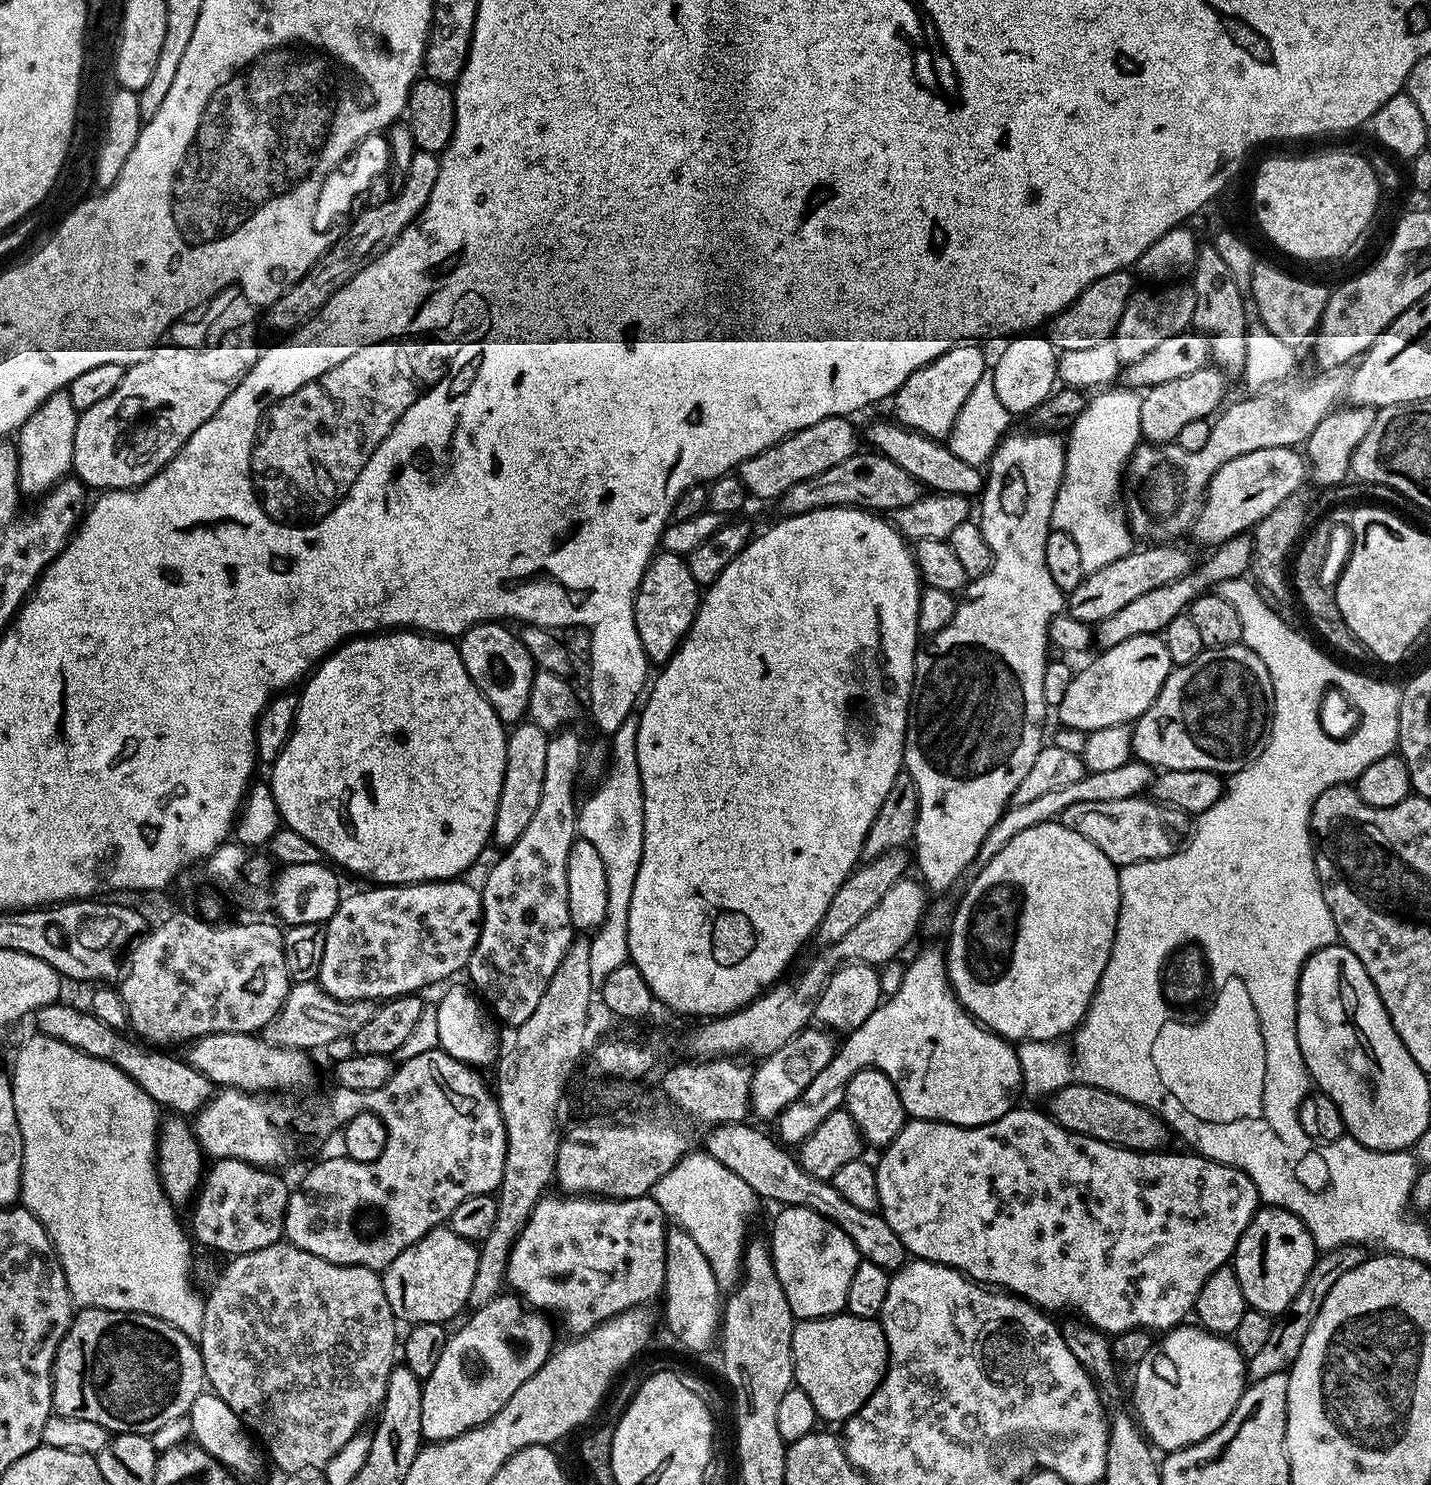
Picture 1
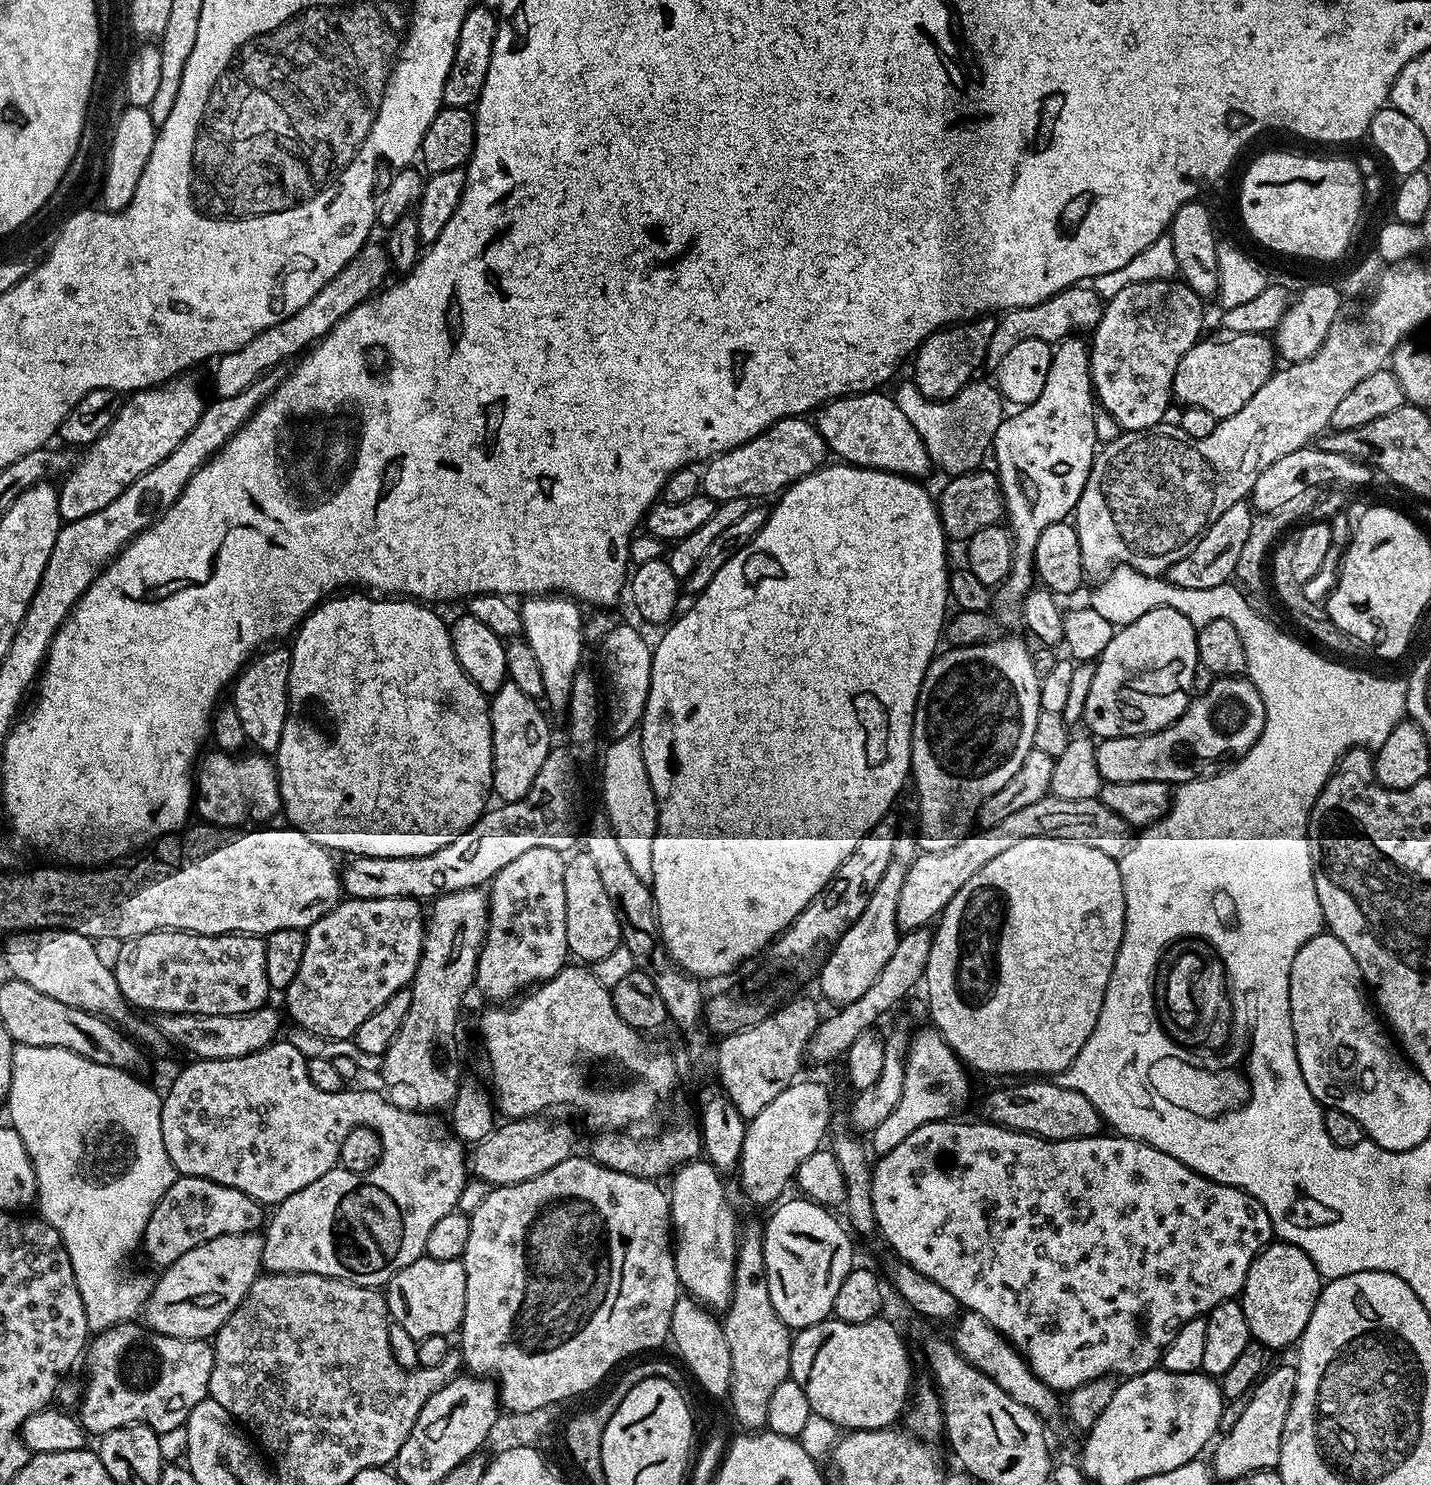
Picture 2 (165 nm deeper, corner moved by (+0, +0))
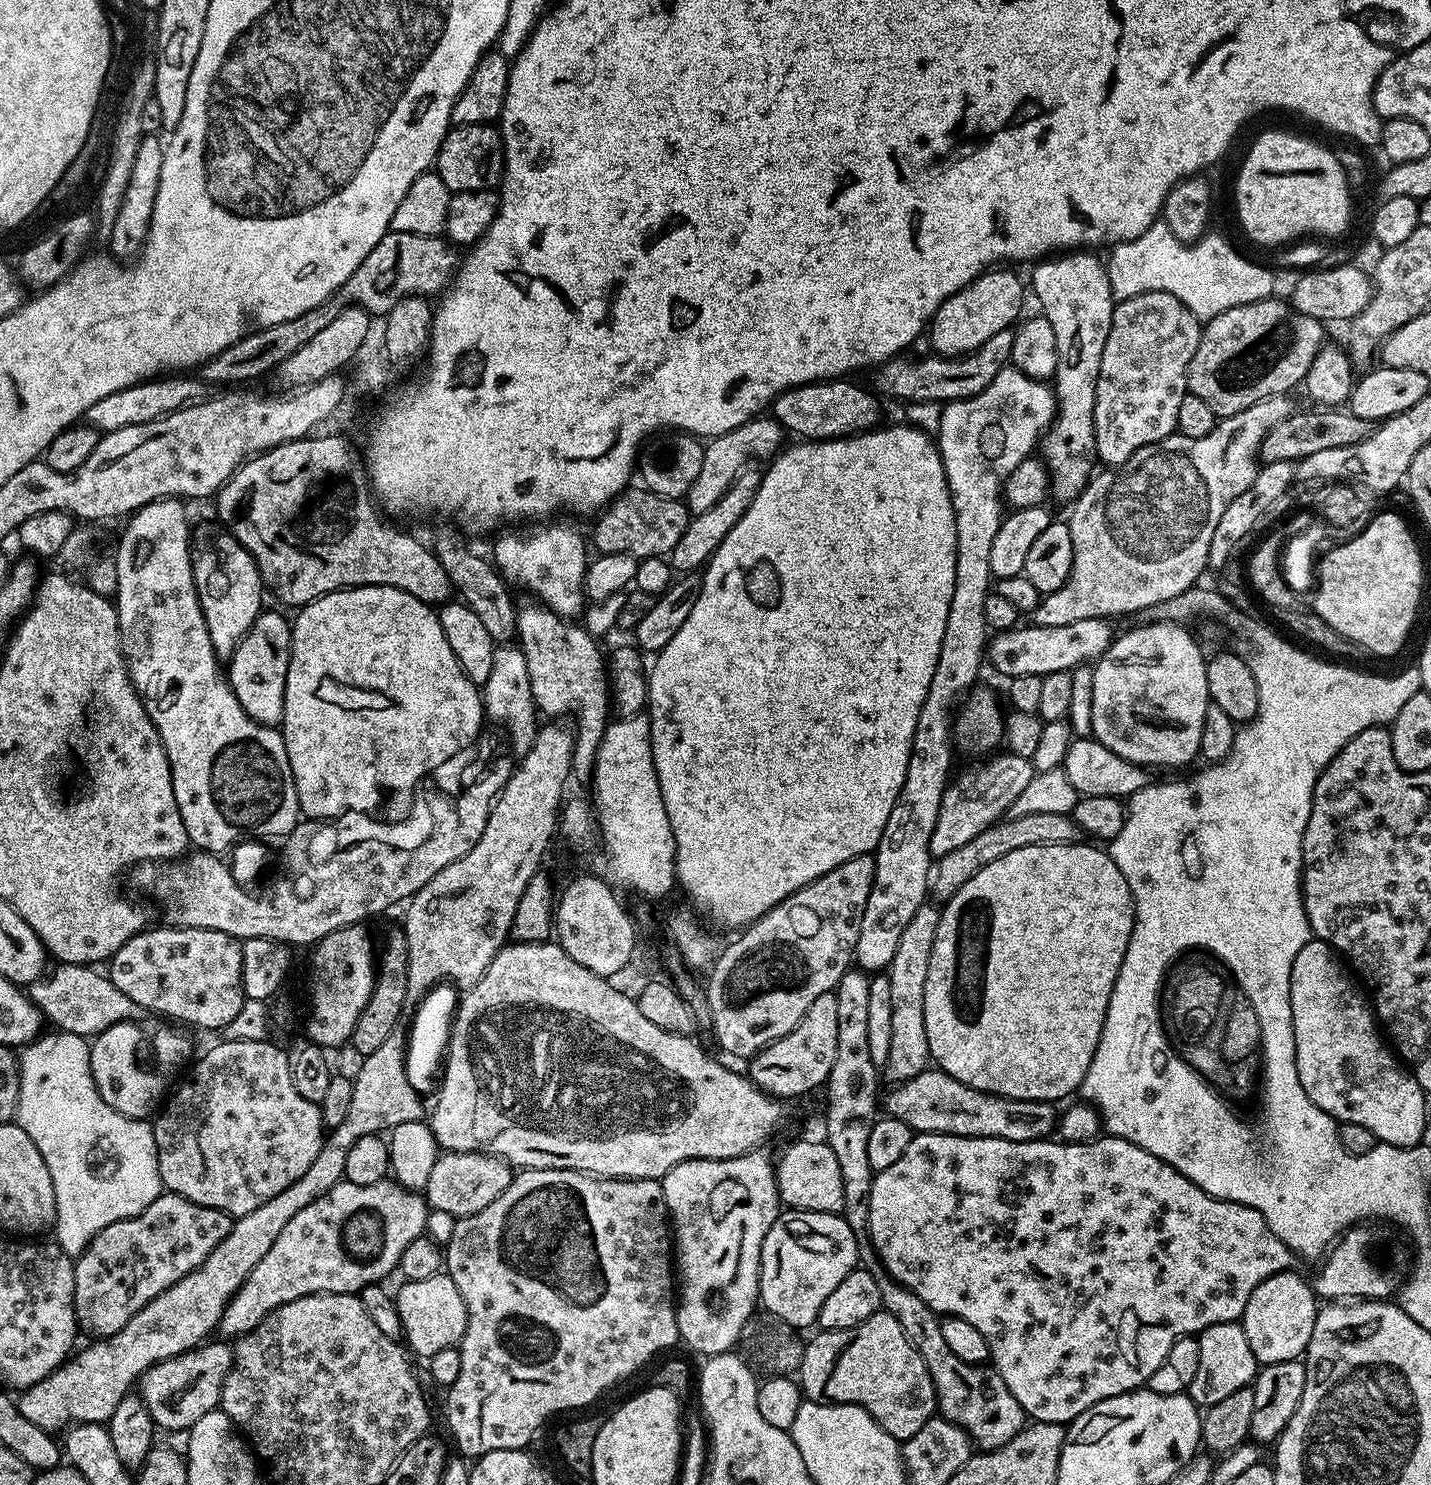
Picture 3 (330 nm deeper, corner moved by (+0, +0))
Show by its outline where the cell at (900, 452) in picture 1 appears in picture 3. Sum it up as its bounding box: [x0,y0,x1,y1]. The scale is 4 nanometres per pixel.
[770,380,881,442]

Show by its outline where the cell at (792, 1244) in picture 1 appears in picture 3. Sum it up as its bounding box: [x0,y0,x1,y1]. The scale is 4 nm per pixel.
[760,1210,858,1330]

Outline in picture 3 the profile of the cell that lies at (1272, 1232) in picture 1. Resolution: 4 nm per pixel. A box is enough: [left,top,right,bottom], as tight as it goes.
[1242,1270,1318,1366]

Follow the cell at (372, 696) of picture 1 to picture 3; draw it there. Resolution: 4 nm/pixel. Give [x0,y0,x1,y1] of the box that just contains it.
[282,584,486,816]

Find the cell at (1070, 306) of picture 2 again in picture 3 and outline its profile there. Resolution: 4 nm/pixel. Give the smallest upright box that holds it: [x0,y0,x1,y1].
[875,328,1014,406]

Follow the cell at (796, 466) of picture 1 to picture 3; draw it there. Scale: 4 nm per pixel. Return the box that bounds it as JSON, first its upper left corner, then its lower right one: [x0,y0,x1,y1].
[686,414,786,516]

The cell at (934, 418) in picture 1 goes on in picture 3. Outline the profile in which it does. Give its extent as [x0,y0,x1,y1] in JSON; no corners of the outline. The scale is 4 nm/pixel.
[930,266,1026,356]

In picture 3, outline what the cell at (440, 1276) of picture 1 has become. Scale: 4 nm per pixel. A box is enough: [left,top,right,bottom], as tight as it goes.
[394,1274,468,1358]

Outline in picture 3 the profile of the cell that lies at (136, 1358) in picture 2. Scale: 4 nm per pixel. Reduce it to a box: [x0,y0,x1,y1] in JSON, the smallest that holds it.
[138,1342,233,1429]

